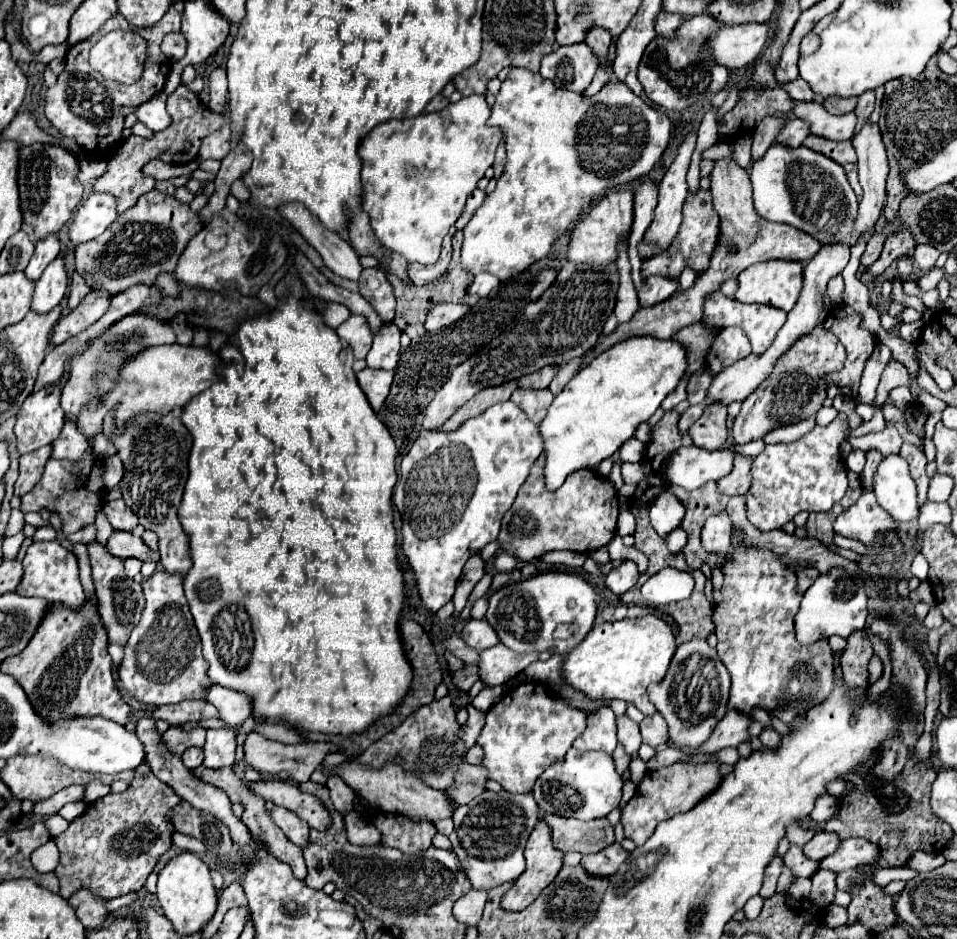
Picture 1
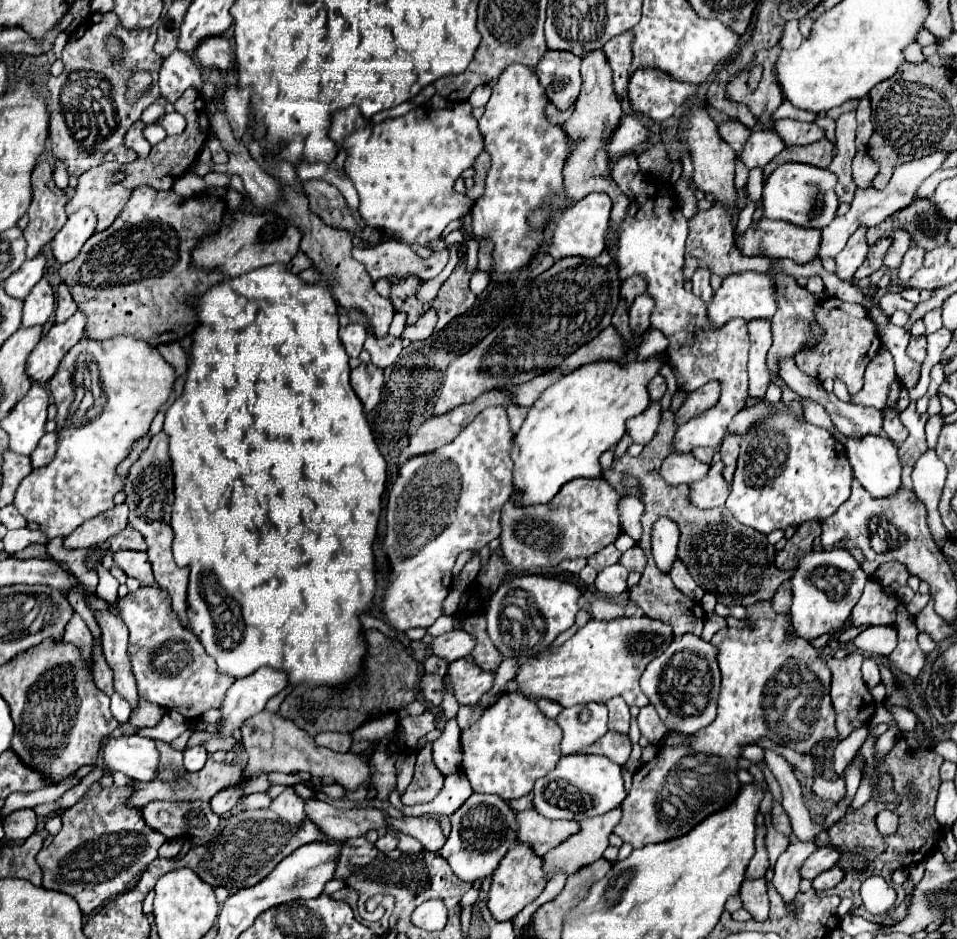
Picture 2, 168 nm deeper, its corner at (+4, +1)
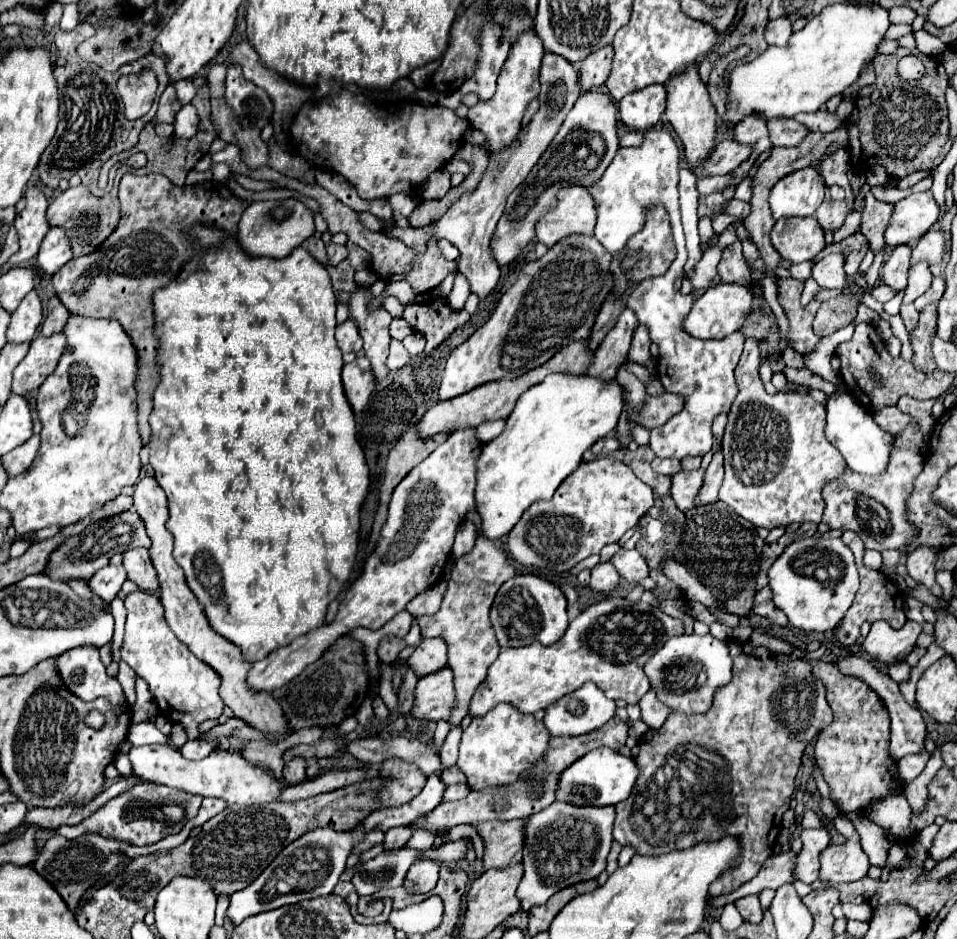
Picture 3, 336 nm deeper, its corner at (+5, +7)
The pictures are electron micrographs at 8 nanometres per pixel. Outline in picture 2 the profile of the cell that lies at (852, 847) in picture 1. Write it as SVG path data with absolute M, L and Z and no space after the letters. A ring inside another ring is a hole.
M820 847L800 869L800 877L804 879L814 879L822 871L834 867L840 861L842 853L836 847Z

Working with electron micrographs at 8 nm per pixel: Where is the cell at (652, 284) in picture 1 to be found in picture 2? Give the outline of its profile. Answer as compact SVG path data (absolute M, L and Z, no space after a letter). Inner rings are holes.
M642 293L634 299L630 307L630 329L632 333L642 333L650 327L650 315L654 311L654 297L650 293Z

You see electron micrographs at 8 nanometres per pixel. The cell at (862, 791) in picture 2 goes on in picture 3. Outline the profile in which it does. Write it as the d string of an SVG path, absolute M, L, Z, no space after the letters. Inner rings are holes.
M838 815L834 819L834 828L839 829L839 835L847 835L847 841L843 845L829 845L821 851L819 879L829 885L863 879L871 863L859 845L859 835L853 823L846 816Z

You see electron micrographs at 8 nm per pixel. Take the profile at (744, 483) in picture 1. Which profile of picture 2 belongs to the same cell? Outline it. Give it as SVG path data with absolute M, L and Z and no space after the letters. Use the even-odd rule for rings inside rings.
M722 461L712 463L710 473L702 479L690 485L690 501L698 505L700 509L712 509L712 507L722 507L730 495L730 483L722 475L724 465Z

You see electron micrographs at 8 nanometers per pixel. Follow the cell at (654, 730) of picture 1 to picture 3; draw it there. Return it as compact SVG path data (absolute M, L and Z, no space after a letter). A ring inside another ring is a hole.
M649 689L649 691L643 695L643 699L639 701L639 705L641 705L641 719L643 719L649 727L653 727L653 729L661 727L661 725L665 723L665 719L669 717L669 713L673 711L671 707L667 707L665 703L661 703L661 701L657 699L657 695L655 695L653 689Z

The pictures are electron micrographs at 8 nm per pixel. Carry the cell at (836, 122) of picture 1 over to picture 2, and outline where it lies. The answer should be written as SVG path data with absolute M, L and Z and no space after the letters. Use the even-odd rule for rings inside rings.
M778 119L778 123L774 123L774 129L778 129L778 133L782 133L782 141L786 141L786 145L806 145L812 141L826 139L826 131L822 127L818 127L816 123Z

